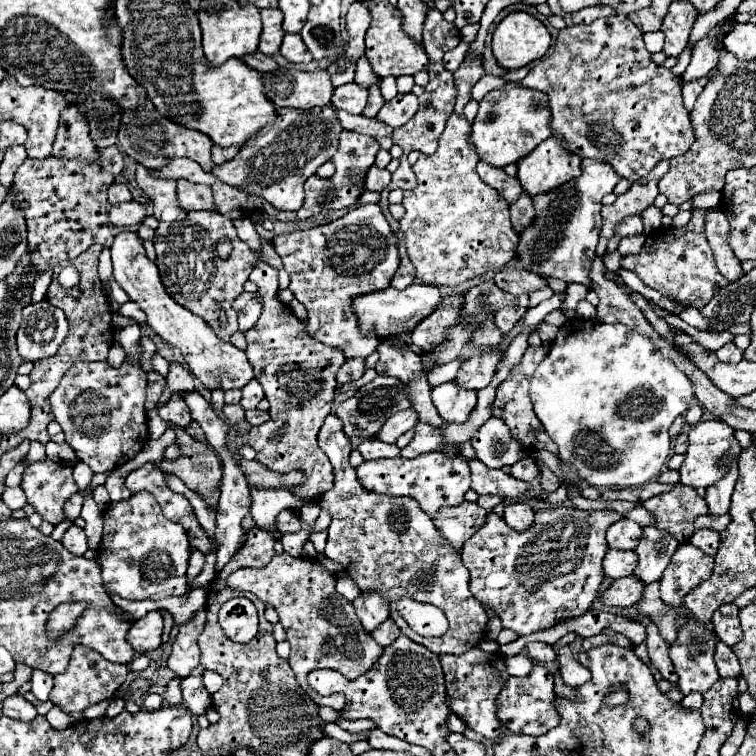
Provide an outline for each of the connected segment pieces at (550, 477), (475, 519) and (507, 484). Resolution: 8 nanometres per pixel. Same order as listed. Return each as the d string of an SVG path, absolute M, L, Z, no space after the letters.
M551 469L541 471L541 487L543 487L543 491L549 491L549 493L557 491L559 485L561 485L561 481L555 477L555 473Z
M463 501L459 507L443 507L439 515L433 517L439 533L453 545L455 551L461 551L463 543L469 541L477 529L487 521L487 511L477 503Z
M477 459L469 461L471 467L471 489L479 495L499 495L503 499L513 499L529 489L529 483L505 475L503 471L489 469Z

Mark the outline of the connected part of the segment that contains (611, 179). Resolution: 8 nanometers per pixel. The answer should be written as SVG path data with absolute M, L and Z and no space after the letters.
M583 159L579 179L567 183L563 189L549 191L547 195L537 195L533 199L537 211L535 221L521 233L517 247L517 257L523 267L533 273L557 279L579 279L581 285L591 289L589 271L595 259L595 247L601 231L601 199L613 191L619 179L621 177L609 163Z

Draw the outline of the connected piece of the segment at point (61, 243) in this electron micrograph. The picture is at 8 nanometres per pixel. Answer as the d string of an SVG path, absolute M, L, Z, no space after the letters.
M117 147L99 151L97 161L85 159L25 159L15 175L13 189L19 195L19 211L27 219L29 251L39 273L61 261L75 259L93 243L113 245L113 233L107 219L107 189L123 171L123 155Z

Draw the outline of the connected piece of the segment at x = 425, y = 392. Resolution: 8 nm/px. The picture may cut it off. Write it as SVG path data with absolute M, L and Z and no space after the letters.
M395 339L381 341L377 351L379 351L379 361L375 365L377 375L395 377L405 385L405 395L409 397L413 409L417 411L419 421L431 427L445 425L445 421L439 417L431 401L431 389L423 373L425 369L423 369L421 357L413 353L409 347L395 343Z

